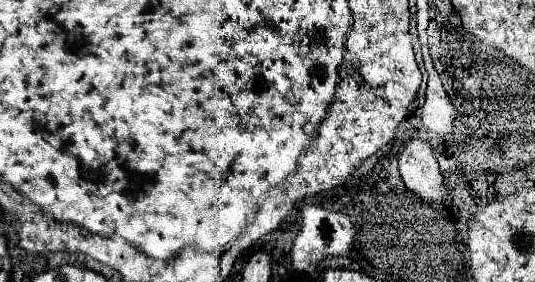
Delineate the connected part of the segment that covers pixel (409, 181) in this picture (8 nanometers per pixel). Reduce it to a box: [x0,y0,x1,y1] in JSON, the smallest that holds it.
[399,139,447,203]

